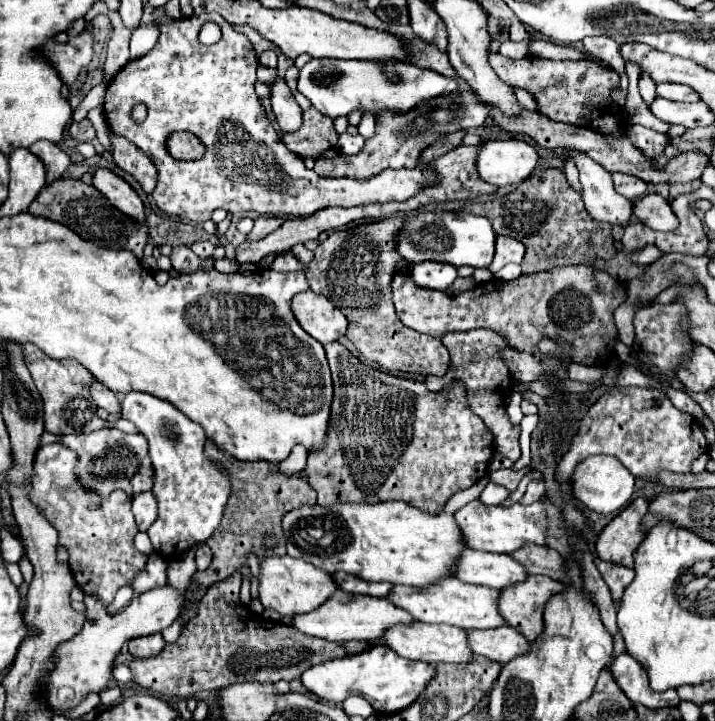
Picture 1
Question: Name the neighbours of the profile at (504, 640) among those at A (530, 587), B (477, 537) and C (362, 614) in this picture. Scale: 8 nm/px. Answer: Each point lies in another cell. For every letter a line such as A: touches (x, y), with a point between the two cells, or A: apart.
A: touches (518, 632)
B: apart
C: apart

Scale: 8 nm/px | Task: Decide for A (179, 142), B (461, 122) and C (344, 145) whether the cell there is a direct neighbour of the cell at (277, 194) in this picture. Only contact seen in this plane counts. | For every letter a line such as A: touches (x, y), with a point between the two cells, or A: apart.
A: touches (184, 159)
B: touches (363, 178)
C: apart

